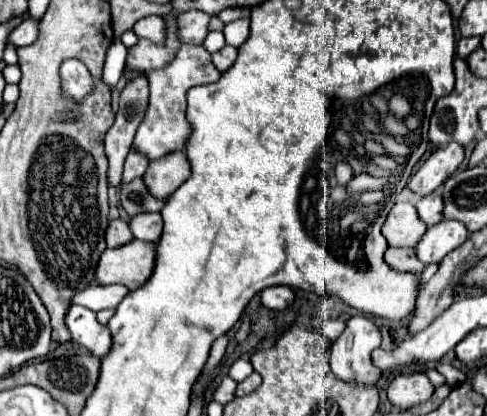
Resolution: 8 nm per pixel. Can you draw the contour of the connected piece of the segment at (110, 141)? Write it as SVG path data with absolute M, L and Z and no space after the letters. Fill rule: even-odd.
M136 76L130 80L120 94L119 110L116 112L116 122L106 134L106 156L110 162L108 182L112 186L120 186L122 180L122 166L126 156L132 150L132 142L136 130L144 118L148 108L148 80L146 76Z

